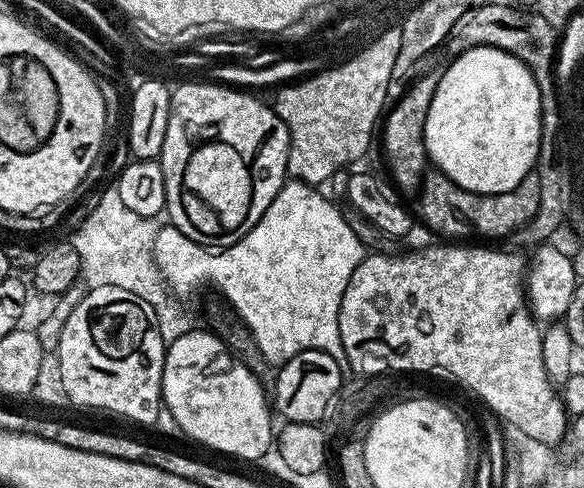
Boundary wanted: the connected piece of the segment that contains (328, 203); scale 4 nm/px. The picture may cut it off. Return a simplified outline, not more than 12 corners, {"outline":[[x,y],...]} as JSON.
{"outline":[[285,180],[238,243],[168,223],[177,298],[209,285],[279,367],[352,373],[338,311],[366,246],[314,185]]}

